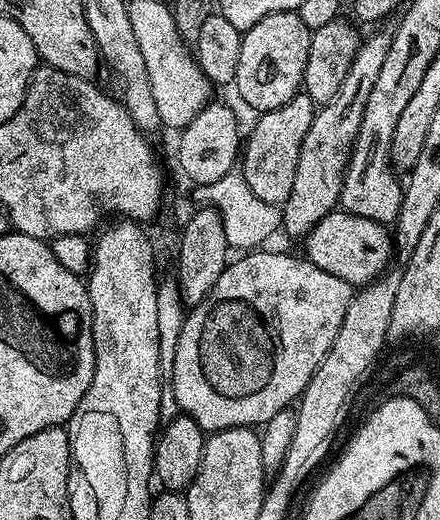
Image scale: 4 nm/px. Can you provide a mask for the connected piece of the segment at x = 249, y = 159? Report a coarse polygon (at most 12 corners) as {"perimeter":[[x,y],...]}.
{"perimeter":[[301,92],[263,111],[242,173],[266,204],[290,200],[317,103]]}

